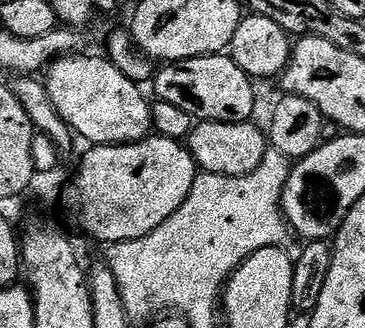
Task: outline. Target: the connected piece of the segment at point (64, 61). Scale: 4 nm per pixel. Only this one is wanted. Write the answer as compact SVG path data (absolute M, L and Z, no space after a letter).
M69 54L59 57L52 61L46 69L46 83L48 85L48 94L50 102L54 104L54 110L58 110L58 114L62 118L62 122L66 122L68 127L72 129L77 137L80 136L84 140L89 140L89 145L98 144L135 144L136 141L145 139L153 131L152 127L152 104L143 96L141 85L135 84L130 78L126 78L126 74L122 74L122 70L118 70L118 66L114 66L111 60L100 56L84 56L85 54Z

